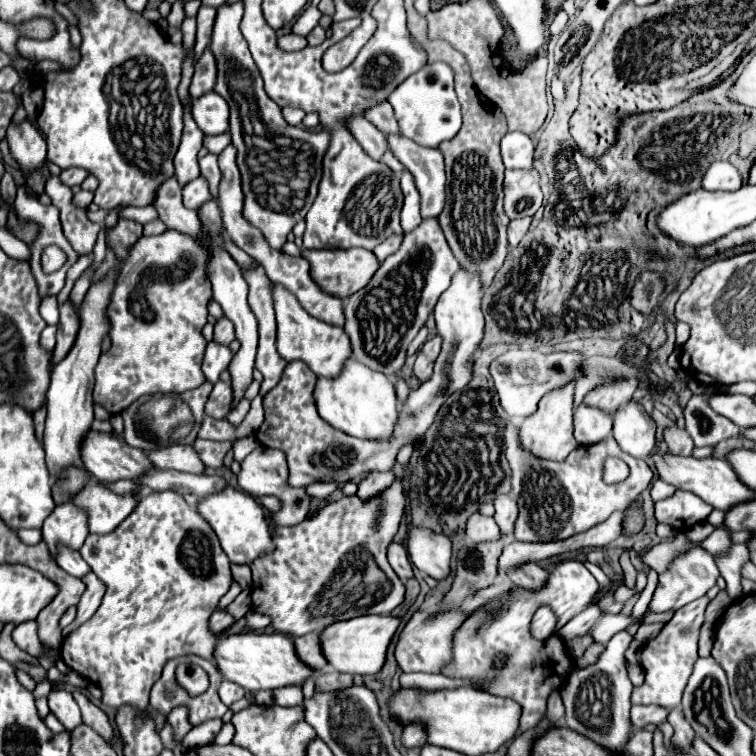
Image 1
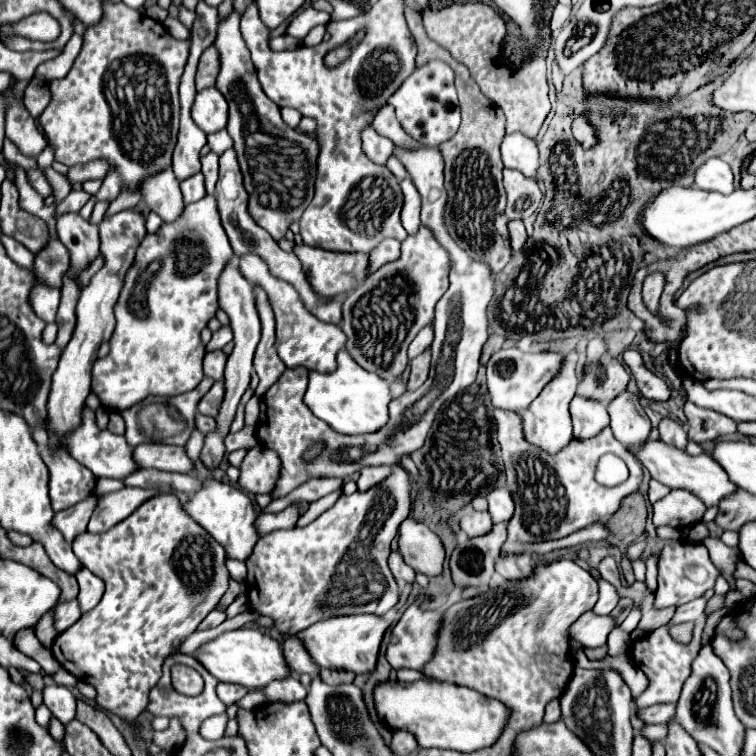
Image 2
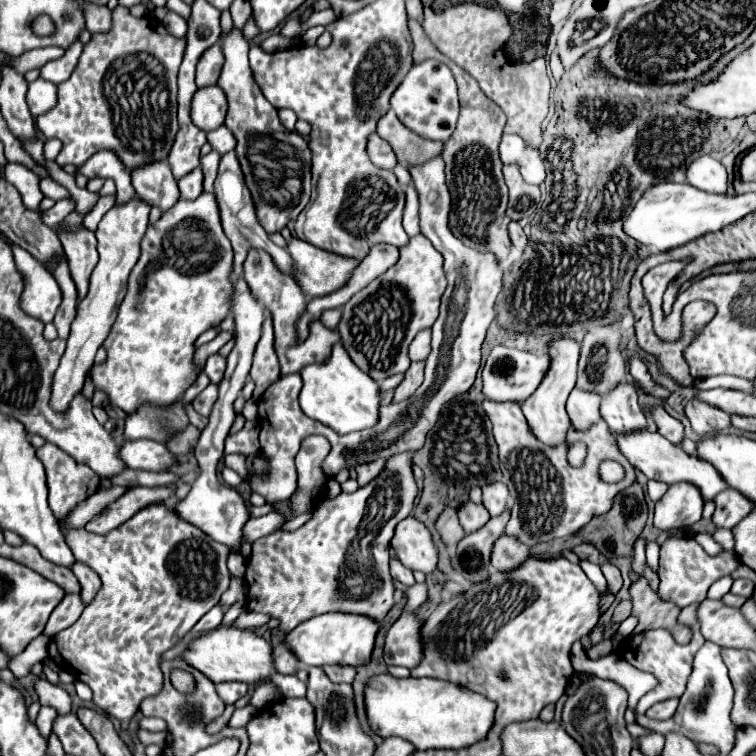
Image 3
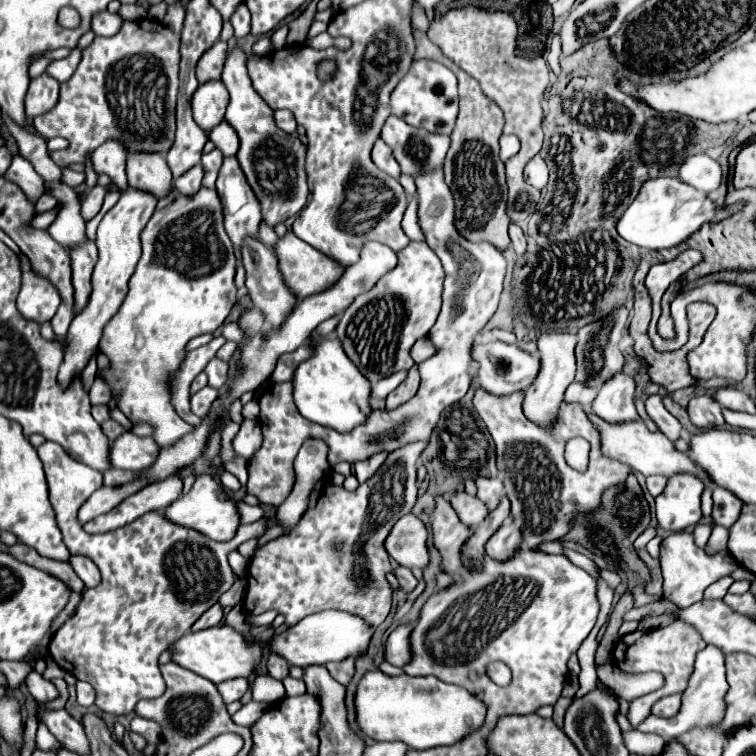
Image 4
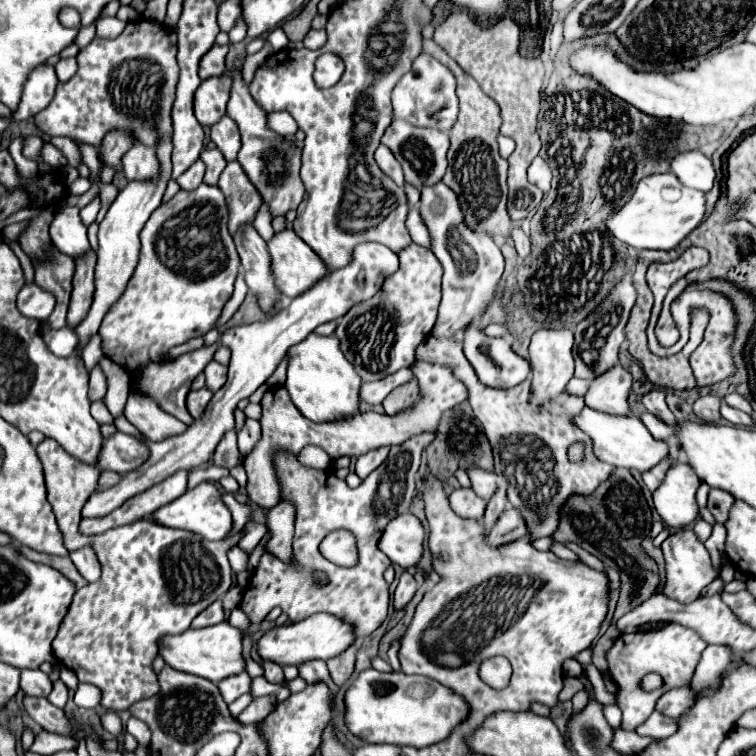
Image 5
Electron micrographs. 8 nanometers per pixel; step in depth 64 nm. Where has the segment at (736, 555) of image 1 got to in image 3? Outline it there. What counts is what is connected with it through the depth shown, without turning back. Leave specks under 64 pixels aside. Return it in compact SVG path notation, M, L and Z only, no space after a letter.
M700 532L700 534L696 534L694 538L696 538L696 542L698 542L698 544L708 552L708 554L712 554L712 556L720 554L720 550L722 550L722 548L712 540L712 536L710 536L708 532Z

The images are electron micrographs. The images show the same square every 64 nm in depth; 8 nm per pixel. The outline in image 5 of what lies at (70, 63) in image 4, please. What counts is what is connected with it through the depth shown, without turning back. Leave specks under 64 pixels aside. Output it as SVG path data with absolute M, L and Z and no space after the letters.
M62 58L54 68L56 68L56 74L58 74L58 80L68 82L70 76L78 70L78 64L76 64L74 58Z

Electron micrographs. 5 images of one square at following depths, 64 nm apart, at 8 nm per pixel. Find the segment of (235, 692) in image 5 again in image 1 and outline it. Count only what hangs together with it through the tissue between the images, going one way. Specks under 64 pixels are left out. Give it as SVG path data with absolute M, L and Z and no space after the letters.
M224 680L224 682L220 684L218 694L220 694L220 700L222 700L226 706L230 706L232 702L236 702L236 700L244 698L244 696L246 696L246 690L244 690L244 688L240 688L238 684L232 684L232 682Z

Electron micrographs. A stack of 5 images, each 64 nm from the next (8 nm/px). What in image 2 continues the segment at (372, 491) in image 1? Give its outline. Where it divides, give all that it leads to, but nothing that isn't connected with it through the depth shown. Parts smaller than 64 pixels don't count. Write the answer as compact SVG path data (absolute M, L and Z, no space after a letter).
M366 466L360 470L360 478L358 478L358 490L364 492L370 488L370 484L380 484L380 480L384 480L388 476L390 468L388 466Z

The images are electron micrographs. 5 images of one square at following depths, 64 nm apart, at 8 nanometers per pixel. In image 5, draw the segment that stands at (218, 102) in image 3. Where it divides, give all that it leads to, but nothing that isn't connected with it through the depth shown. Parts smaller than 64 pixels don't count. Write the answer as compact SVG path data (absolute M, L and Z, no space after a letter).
M228 74L202 80L194 94L194 114L202 126L216 124L226 114L232 78Z

